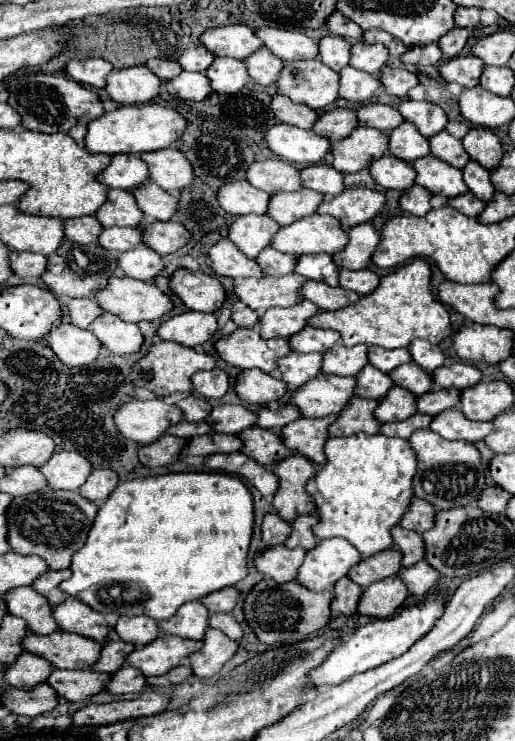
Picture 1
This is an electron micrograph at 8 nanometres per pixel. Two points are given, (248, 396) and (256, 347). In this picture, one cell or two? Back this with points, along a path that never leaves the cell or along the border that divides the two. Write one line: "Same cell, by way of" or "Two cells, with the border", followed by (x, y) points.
Two cells, with the border (240, 370), (257, 368), (263, 370), (264, 372), (267, 372), (268, 374), (273, 375), (273, 377), (280, 378)

